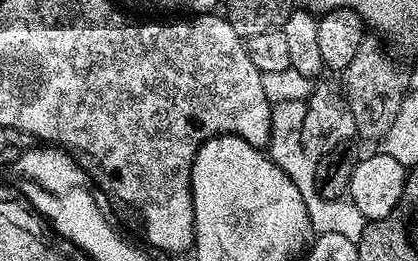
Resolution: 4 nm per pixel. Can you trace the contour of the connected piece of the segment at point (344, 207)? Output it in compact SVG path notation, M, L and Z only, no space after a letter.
M304 99L283 100L272 105L270 140L267 145L268 157L271 157L273 162L289 176L289 180L301 193L306 210L309 212L312 231L316 235L341 235L347 240L358 243L364 234L364 228L369 224L368 219L365 219L349 200L342 198L327 201L320 196L316 188L316 159L311 157L301 143L301 129L305 124L306 111L307 103Z

